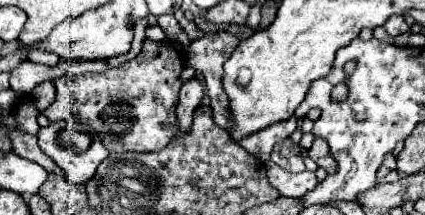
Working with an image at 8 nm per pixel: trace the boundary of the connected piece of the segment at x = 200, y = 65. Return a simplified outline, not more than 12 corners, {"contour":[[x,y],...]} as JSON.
{"contour":[[228,32],[202,36],[184,60],[206,80],[214,122],[230,124],[222,66],[238,46]]}

